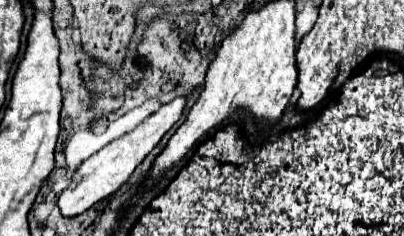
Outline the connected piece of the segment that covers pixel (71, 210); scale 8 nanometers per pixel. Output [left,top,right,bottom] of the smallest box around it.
[57,97,187,217]

